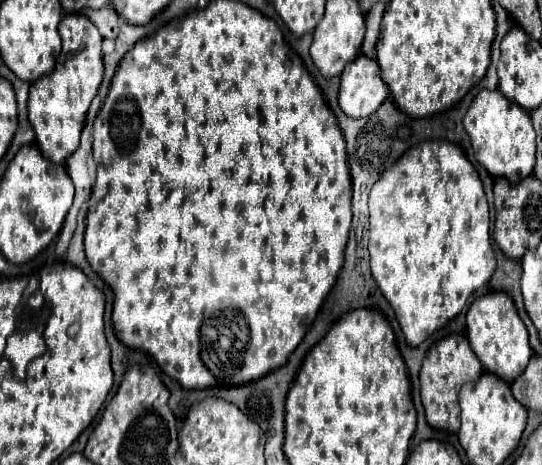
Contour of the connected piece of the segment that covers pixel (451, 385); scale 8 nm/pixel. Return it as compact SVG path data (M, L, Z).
M449 335L427 351L427 357L421 367L421 401L425 407L427 423L433 429L451 433L459 431L459 401L457 401L459 389L469 381L477 381L481 373L483 367L463 335Z

